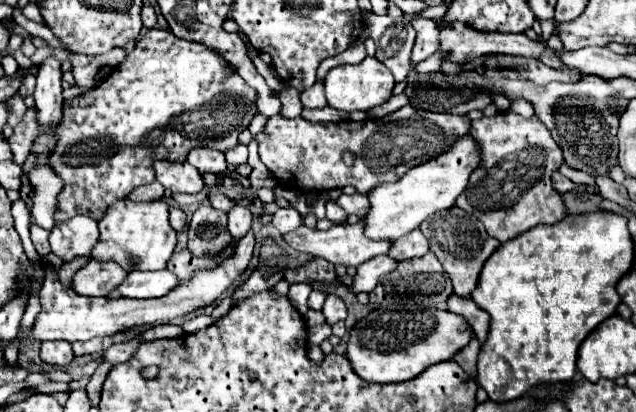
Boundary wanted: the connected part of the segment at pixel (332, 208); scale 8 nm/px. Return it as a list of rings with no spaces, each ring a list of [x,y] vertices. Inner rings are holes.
[[[327,201],[326,205],[326,218],[338,223],[345,223],[348,217],[348,214],[335,202],[333,201]]]

